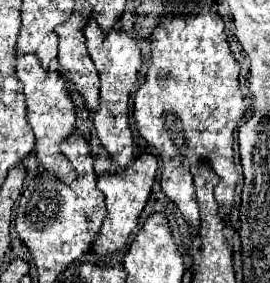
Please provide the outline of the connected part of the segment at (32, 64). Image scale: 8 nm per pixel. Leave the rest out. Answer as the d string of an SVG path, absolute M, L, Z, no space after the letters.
M32 53L18 55L16 75L24 85L24 95L28 103L28 121L36 135L36 157L40 165L52 171L60 181L72 183L76 179L76 173L60 151L60 143L74 131L74 121L76 121L76 107L72 103L66 79L58 71L42 67L38 57Z

